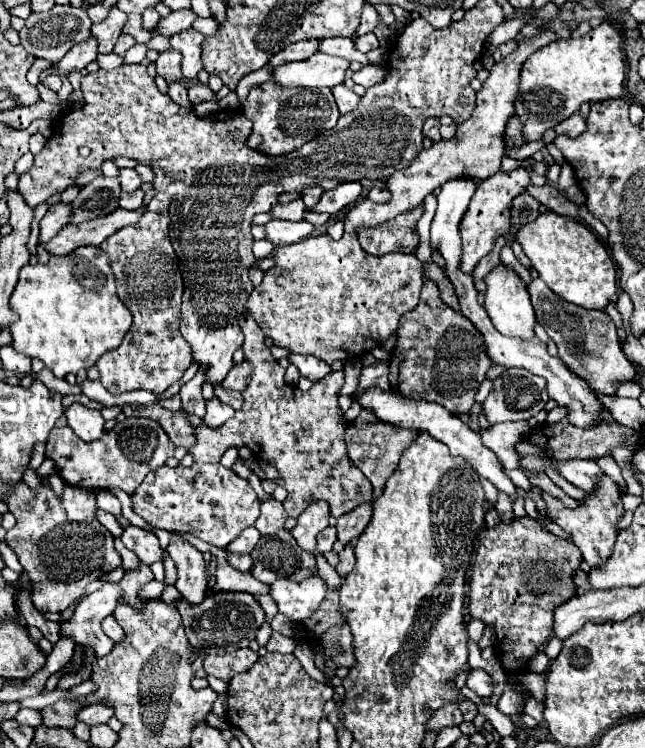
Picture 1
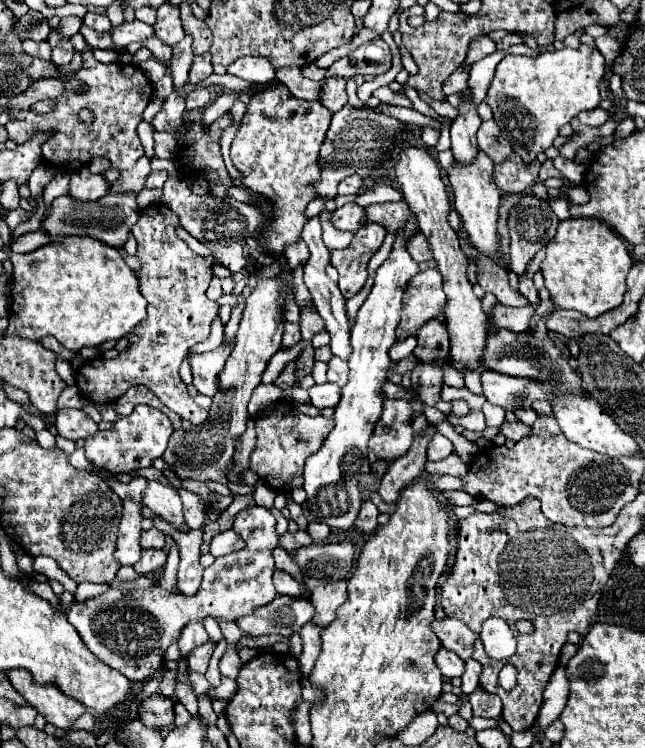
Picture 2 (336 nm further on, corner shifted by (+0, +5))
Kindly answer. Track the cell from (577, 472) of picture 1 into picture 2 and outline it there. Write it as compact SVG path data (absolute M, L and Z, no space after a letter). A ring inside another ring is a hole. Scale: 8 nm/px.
M517 422L517 424L501 424L501 434L505 438L511 438L511 440L521 440L525 436L531 434L531 428L523 422Z

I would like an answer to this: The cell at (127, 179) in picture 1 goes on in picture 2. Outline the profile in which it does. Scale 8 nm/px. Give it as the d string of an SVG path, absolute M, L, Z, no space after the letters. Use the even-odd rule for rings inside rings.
M161 170L161 172L151 172L151 174L147 176L147 180L145 180L145 186L147 186L147 188L161 188L161 186L165 184L165 180L167 180L167 172L165 172L165 170Z

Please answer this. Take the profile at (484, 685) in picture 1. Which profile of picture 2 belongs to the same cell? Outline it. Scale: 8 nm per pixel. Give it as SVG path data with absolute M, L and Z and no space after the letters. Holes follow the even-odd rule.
M441 648L437 652L435 664L443 672L443 676L447 676L447 678L461 678L463 672L465 672L465 662L457 654L453 654L453 652L445 650L445 648Z

